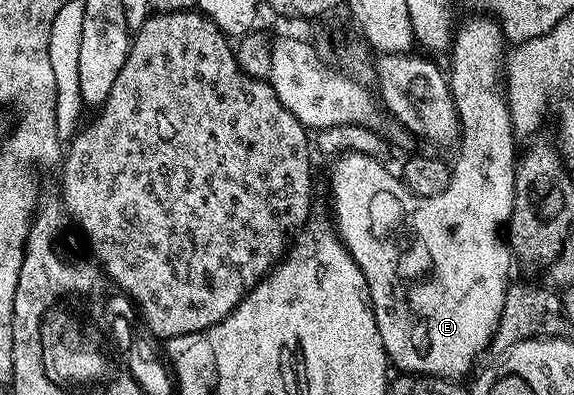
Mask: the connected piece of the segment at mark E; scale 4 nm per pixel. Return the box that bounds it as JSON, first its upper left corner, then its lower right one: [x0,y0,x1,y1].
[332,16,519,379]

